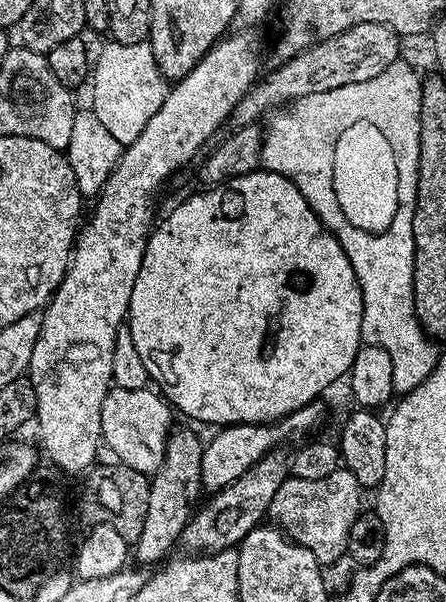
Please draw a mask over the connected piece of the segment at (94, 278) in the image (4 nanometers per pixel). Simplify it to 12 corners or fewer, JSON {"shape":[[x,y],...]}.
{"shape":[[227,34],[125,144],[41,312],[47,460],[89,472],[154,194],[259,78]]}

